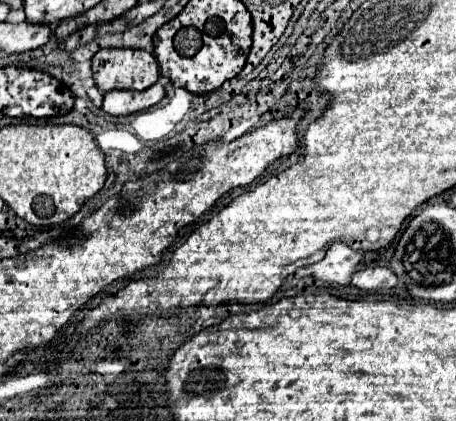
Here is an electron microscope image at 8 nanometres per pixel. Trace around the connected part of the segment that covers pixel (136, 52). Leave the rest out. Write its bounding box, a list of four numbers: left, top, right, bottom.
[92,49,160,91]

